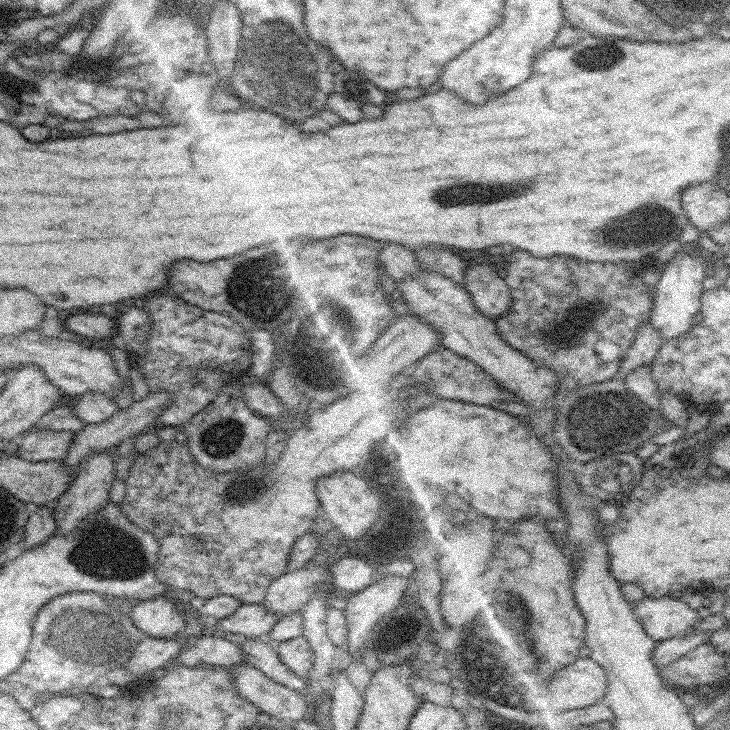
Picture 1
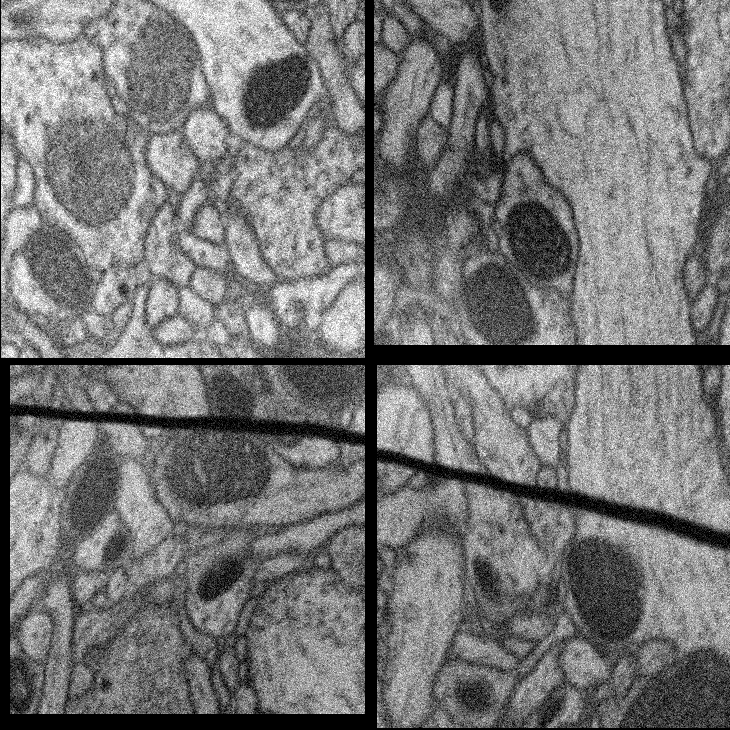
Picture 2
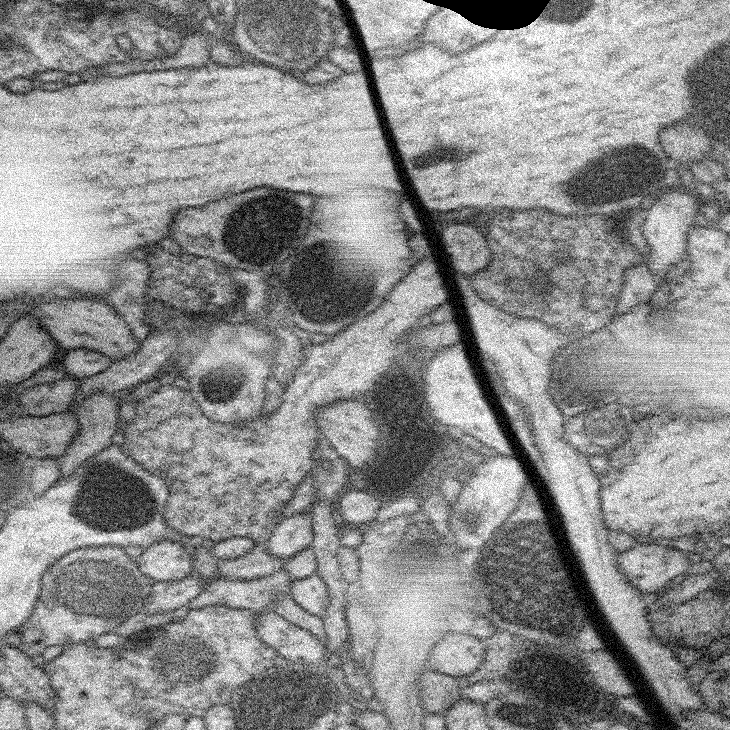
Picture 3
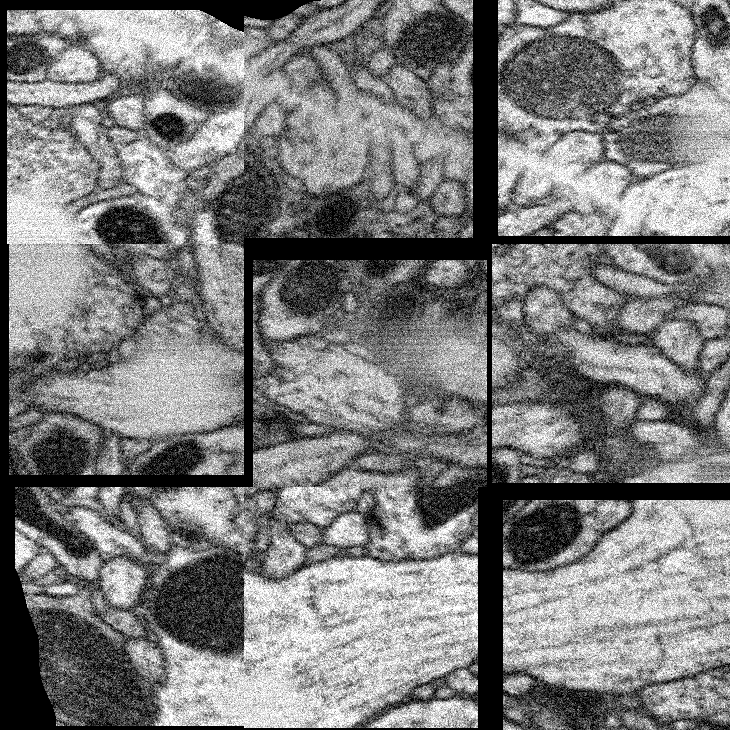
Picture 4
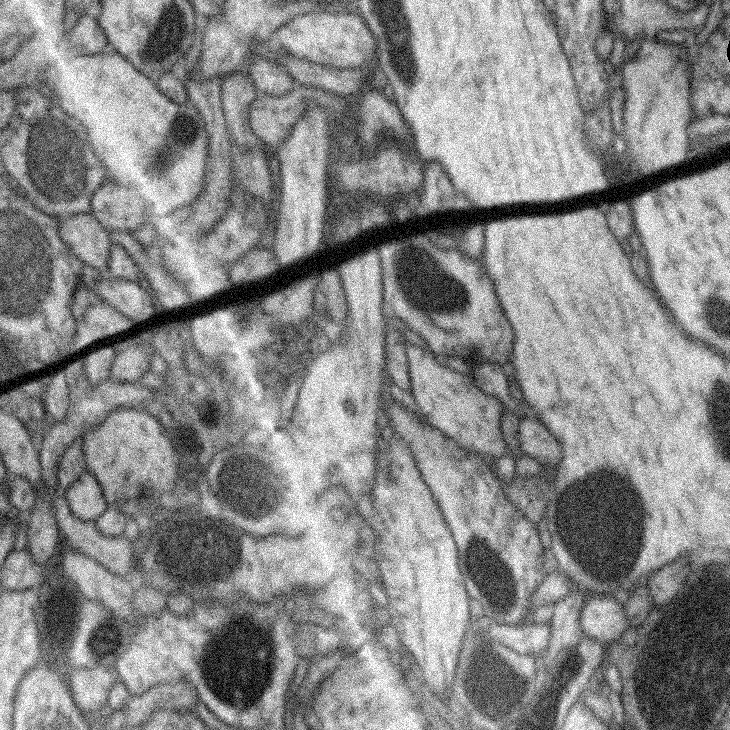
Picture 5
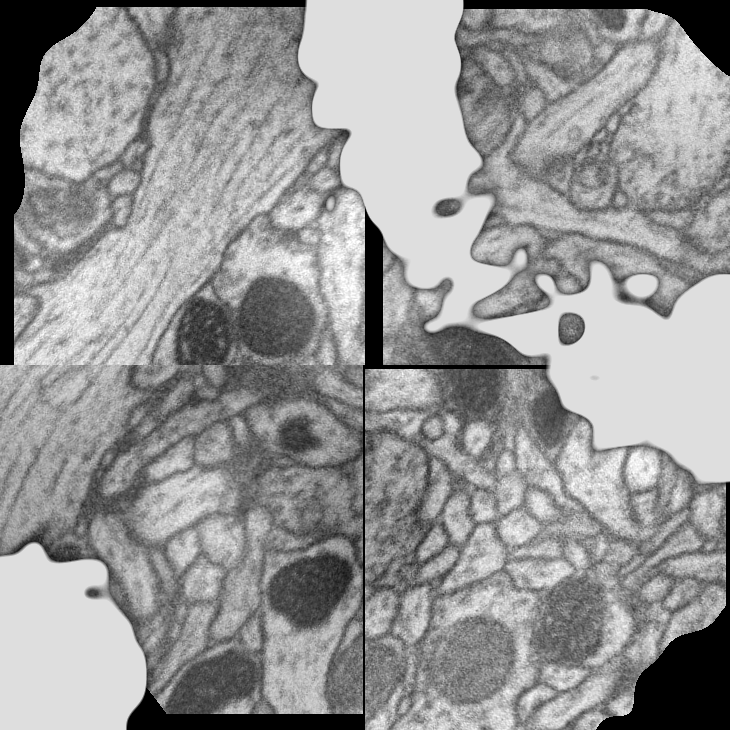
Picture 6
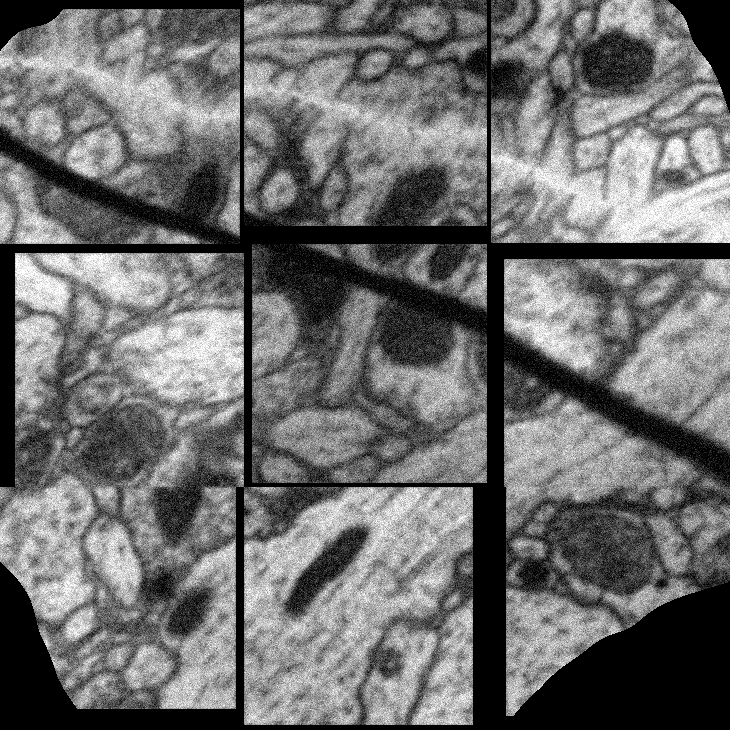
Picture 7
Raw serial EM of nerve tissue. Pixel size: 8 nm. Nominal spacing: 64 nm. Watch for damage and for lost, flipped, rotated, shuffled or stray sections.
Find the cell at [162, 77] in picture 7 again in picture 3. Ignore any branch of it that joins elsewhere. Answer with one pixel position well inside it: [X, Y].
[363, 629]

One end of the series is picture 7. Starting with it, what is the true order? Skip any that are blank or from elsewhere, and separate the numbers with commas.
7, 1, 3, 6, 2, 4, 5

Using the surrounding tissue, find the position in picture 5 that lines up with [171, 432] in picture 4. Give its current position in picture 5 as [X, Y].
[458, 576]

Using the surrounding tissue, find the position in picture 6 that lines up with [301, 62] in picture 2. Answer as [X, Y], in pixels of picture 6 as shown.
[271, 594]

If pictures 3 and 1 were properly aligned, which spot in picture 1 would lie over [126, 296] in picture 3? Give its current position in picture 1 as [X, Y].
[134, 346]

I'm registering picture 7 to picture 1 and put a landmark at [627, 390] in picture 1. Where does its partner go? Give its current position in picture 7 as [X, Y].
[122, 482]

